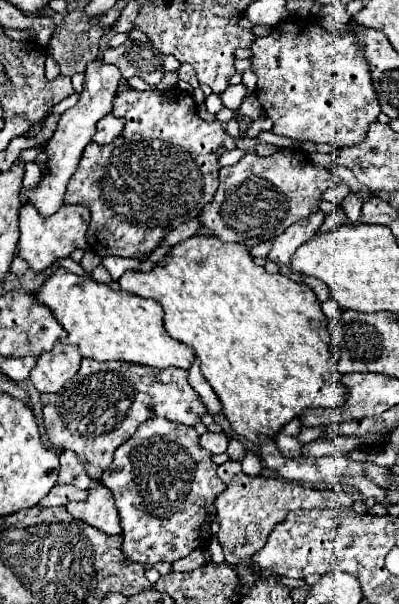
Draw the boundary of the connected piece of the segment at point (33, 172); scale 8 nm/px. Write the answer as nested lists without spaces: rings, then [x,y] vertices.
[[[35,162],[26,163],[20,195],[23,196],[23,193],[25,194],[26,191],[36,187],[38,182],[40,181],[41,176],[42,171]]]

